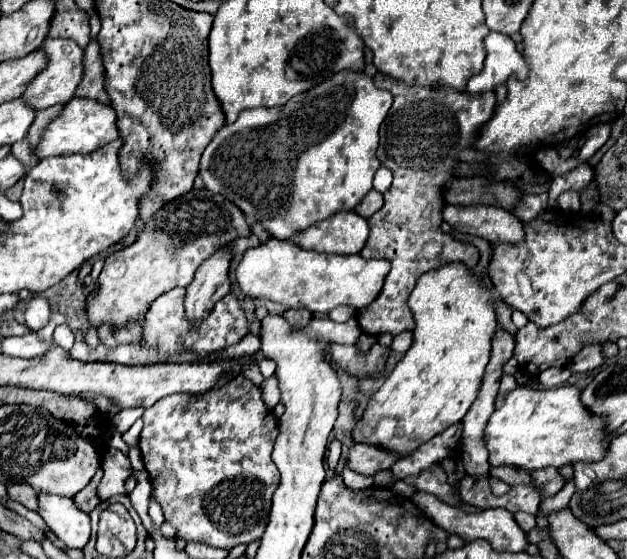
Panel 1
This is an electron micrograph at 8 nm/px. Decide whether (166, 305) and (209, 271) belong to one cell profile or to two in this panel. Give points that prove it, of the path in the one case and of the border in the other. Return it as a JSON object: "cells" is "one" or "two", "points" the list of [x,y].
{"cells":"two","points":[[185,289],[185,313],[193,321],[203,320],[203,317],[208,316],[211,309],[214,308],[214,304],[231,292]]}

